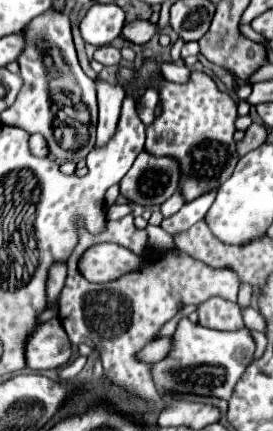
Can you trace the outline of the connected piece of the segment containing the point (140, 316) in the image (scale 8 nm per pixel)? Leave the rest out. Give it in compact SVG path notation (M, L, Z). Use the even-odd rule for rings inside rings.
M126 216L116 222L108 222L102 234L90 234L86 232L84 226L80 226L78 232L80 232L80 240L72 256L68 258L68 276L66 276L64 290L60 294L60 322L68 336L86 336L88 344L102 346L102 366L108 382L116 384L126 394L132 394L144 400L148 404L146 406L148 412L162 412L164 404L158 402L158 396L150 378L150 364L138 362L136 352L144 348L148 342L152 342L158 330L170 318L174 318L180 306L200 304L214 294L220 294L226 300L236 302L240 280L232 268L212 268L200 260L194 260L182 250L170 250L170 252L164 252L162 258L158 256L144 268L124 274L118 280L94 284L94 282L88 282L78 270L78 260L84 254L84 250L88 250L88 246L94 246L98 242L116 242L120 246L130 248L138 256L146 256L150 252L148 234L146 230L138 230L134 226L132 216Z

